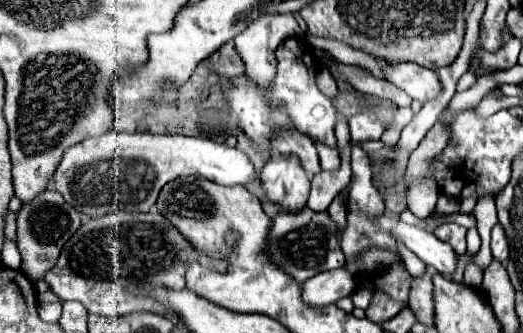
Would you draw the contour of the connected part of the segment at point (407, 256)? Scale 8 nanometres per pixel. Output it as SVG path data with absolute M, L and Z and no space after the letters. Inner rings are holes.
M397 242L398 252L405 264L406 269L413 277L422 276L425 272L426 265L411 252L402 242Z

